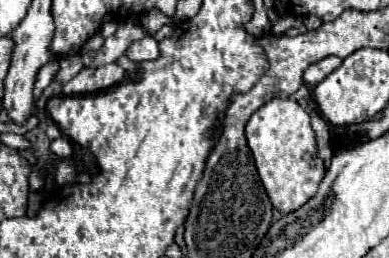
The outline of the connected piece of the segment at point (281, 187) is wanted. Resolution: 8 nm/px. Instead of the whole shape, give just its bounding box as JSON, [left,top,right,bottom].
[245,97,325,215]

